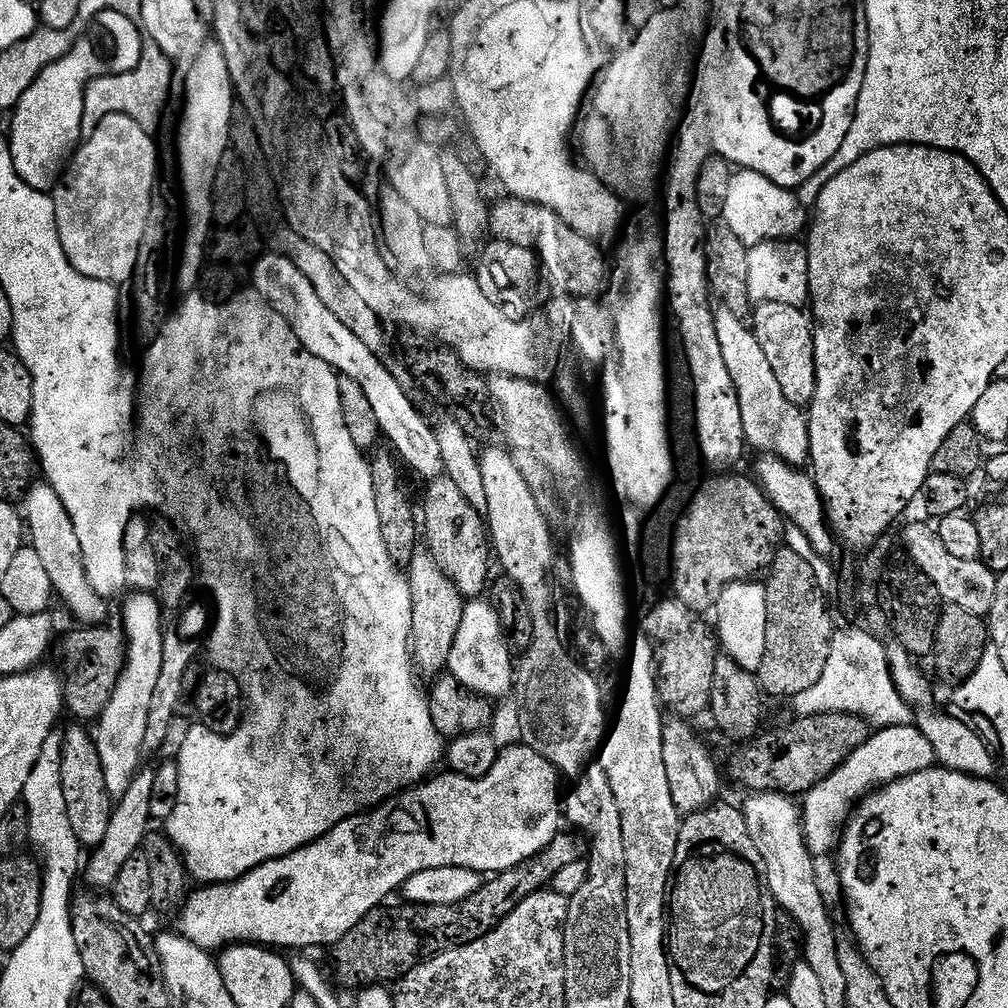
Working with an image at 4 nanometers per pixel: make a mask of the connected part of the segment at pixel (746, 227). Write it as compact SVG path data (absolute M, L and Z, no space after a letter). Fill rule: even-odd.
M745 171L738 180L738 210L732 228L735 236L748 246L772 244L795 239L808 222L808 212L793 189L779 186L757 172Z

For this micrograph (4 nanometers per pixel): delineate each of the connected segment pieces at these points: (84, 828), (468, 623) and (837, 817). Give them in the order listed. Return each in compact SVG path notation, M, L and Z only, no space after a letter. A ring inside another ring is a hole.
M68 728L64 732L64 741L59 741L58 749L58 795L62 801L62 815L67 818L68 828L74 832L74 838L79 842L81 849L95 850L105 837L110 815L110 797L105 790L96 745L89 733L87 736L80 728Z
M472 598L465 603L462 622L454 634L447 671L480 696L502 698L514 688L514 656L512 660L511 651L509 637L495 608L487 599Z
M900 724L897 728L885 727L871 735L826 782L814 786L802 800L802 823L804 838L808 842L808 851L817 857L827 852L835 853L842 839L842 833L853 815L854 809L865 796L896 781L919 772L937 767L936 751L930 744L930 738L912 724Z

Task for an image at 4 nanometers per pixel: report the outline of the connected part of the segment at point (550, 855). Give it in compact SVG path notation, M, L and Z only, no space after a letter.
M564 830L554 838L554 842L550 842L548 848L541 850L534 858L485 879L479 894L466 902L458 902L454 906L426 906L425 904L405 903L404 908L396 908L393 912L388 909L388 906L381 906L376 911L366 914L366 918L362 918L362 922L358 922L358 926L354 930L350 930L350 934L346 934L346 938L342 938L337 944L331 945L331 979L337 985L339 985L338 983L346 983L348 976L344 973L344 968L348 968L349 974L356 976L355 987L357 989L366 988L370 984L391 985L401 976L406 975L411 968L423 964L427 957L437 956L439 952L445 952L451 948L461 948L463 944L469 944L493 932L507 916L514 914L514 910L518 910L518 906L522 906L522 902L526 902L526 898L530 898L530 894L545 891L551 885L553 878L561 873L566 866L584 860L589 852L590 845L581 833L575 830Z

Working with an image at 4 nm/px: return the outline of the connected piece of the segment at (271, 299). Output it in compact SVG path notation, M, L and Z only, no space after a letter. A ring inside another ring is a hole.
M267 255L253 266L251 287L259 292L276 312L286 317L292 332L310 354L322 358L330 367L335 368L340 376L354 378L354 382L358 382L358 386L366 390L366 398L369 399L370 406L378 417L378 426L383 439L392 443L391 451L396 453L405 465L408 463L418 475L424 476L425 481L443 475L444 462L436 429L431 423L428 425L424 421L423 414L408 397L409 389L399 385L381 357L371 353L370 347L366 346L357 335L352 334L349 327L344 326L326 308L325 303L315 293L314 286L310 284L310 279L294 266L294 262L279 255Z

